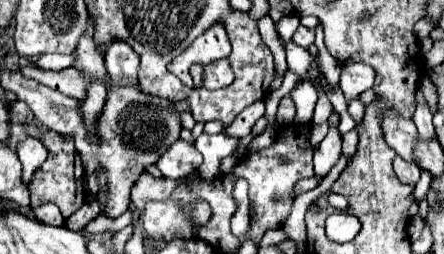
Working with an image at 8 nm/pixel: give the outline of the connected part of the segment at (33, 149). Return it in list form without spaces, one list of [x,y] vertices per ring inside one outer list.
[[[26,137],[24,141],[18,143],[16,153],[18,153],[20,163],[22,163],[22,181],[24,181],[24,185],[30,185],[34,173],[47,159],[48,151],[42,141],[38,141],[34,137]]]

